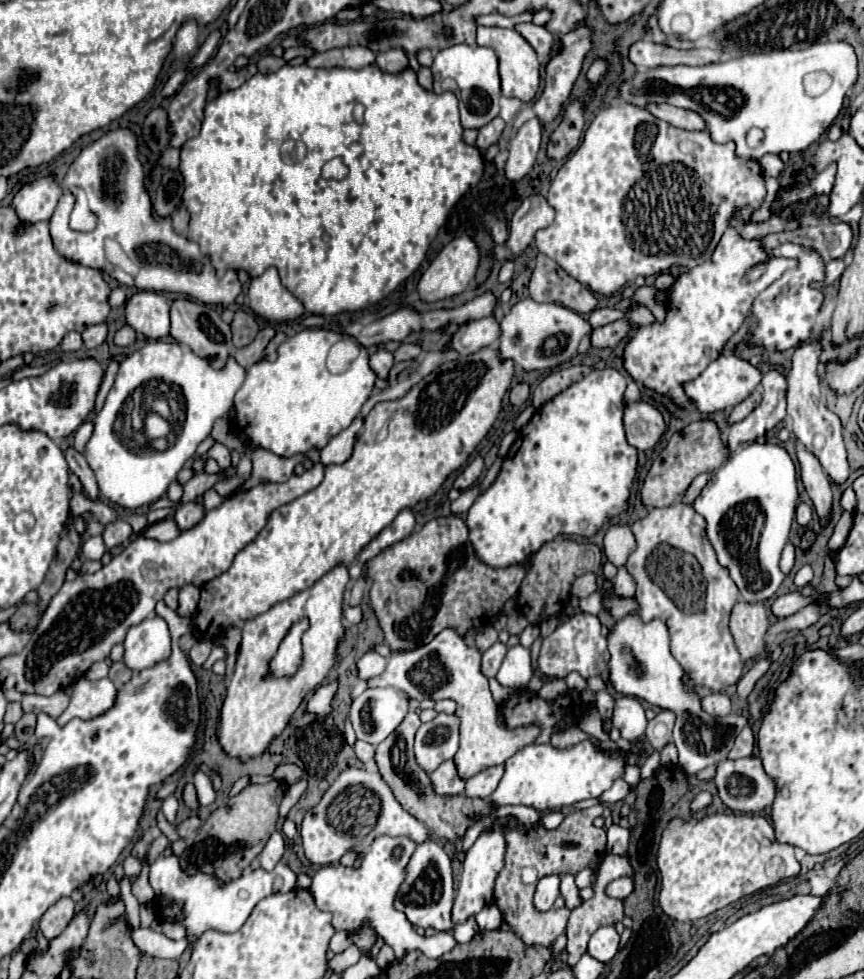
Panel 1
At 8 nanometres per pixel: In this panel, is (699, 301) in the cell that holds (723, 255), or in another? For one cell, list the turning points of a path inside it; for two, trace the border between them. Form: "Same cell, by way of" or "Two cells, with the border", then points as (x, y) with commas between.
Same cell, by way of (714, 296)

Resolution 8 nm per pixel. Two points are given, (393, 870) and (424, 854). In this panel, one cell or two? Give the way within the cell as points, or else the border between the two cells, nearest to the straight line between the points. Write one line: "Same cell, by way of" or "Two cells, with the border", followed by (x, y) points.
Two cells, with the border (416, 928), (402, 911), (395, 909), (395, 897), (396, 892), (399, 892), (407, 876), (407, 865), (411, 861), (411, 857), (418, 844)

